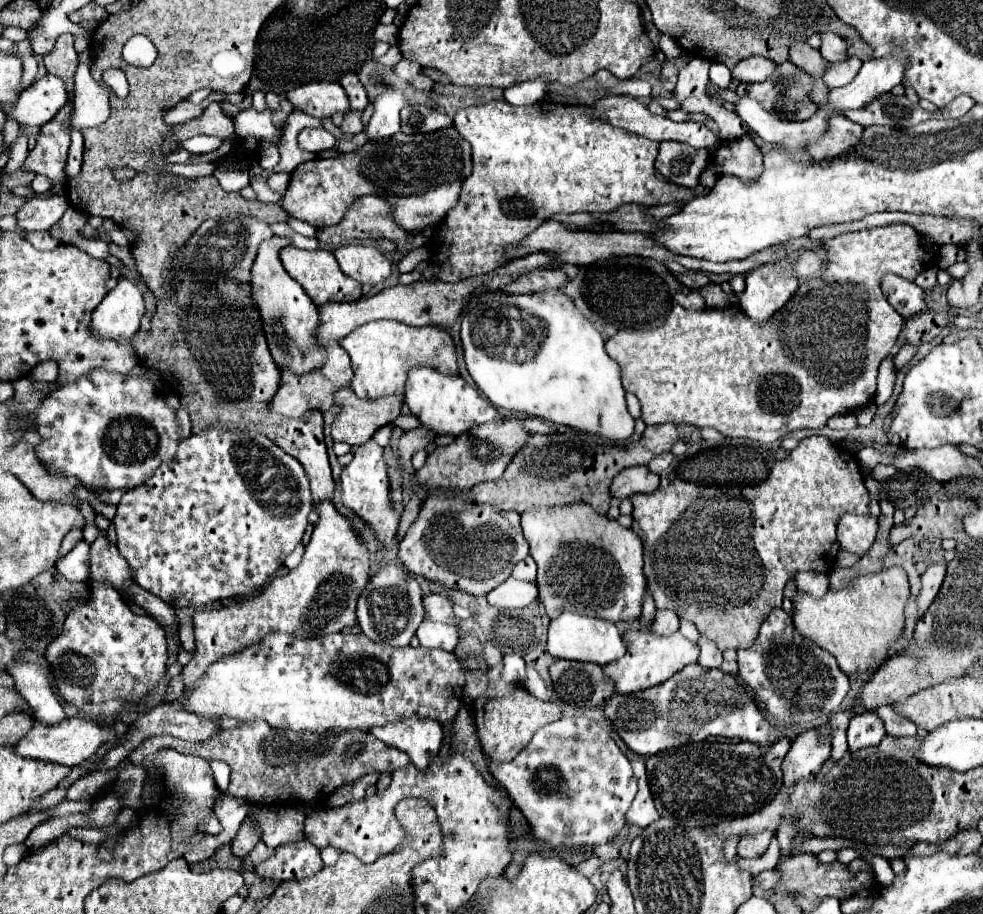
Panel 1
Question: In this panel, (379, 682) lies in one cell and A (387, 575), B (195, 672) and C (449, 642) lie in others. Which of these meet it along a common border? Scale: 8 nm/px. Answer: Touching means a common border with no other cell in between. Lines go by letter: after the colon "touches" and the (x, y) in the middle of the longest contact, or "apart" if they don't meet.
A: touches (382, 643)
B: touches (257, 643)
C: touches (435, 647)

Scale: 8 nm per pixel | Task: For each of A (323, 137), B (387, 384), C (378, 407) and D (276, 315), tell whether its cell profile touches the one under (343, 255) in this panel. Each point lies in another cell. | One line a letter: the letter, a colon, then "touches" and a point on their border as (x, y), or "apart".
A: apart
B: apart
C: apart
D: apart

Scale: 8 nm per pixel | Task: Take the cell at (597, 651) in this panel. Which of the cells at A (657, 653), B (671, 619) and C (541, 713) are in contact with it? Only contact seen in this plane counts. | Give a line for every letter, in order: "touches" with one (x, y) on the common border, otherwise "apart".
A: touches (619, 657)
B: apart
C: apart

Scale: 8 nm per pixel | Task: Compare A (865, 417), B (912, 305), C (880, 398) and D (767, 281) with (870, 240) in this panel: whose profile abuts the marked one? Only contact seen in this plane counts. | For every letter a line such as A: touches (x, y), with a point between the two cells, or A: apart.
A: touches (862, 406)
B: touches (886, 296)
C: touches (877, 377)
D: touches (773, 315)

